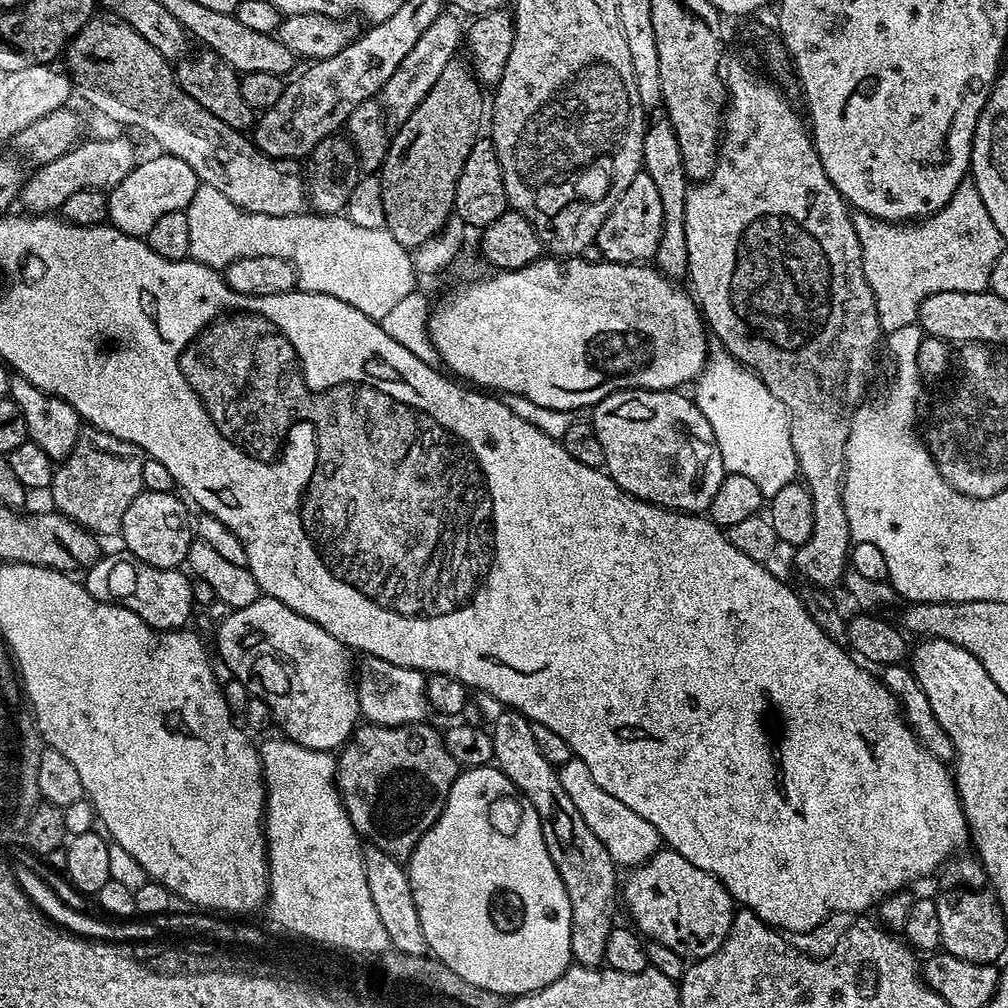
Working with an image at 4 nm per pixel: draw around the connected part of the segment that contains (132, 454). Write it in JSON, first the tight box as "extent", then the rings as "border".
{"extent":[50,426,145,537],"border":[[[91,426],[81,427],[68,457],[55,465],[50,489],[51,507],[66,518],[78,522],[97,537],[115,537],[122,526],[122,514],[126,514],[126,506],[130,506],[130,502],[134,502],[134,498],[138,498],[138,494],[145,491],[142,482],[142,462],[145,458],[144,451],[134,446],[134,442],[114,438],[114,434],[106,434]]]}

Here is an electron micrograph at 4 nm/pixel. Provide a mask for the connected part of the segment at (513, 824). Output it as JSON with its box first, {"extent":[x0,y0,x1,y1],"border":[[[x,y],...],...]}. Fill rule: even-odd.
{"extent":[406,766,573,998],"border":[[[485,766],[461,771],[454,782],[454,786],[448,792],[442,814],[434,822],[434,826],[430,826],[430,830],[418,842],[418,846],[413,850],[412,855],[409,856],[406,861],[406,867],[408,869],[408,877],[410,878],[410,890],[414,894],[414,906],[418,906],[418,922],[422,922],[422,934],[428,943],[428,952],[431,953],[433,957],[441,960],[442,963],[445,963],[450,970],[454,970],[454,974],[458,974],[459,977],[464,978],[466,982],[474,983],[475,986],[484,987],[486,990],[500,992],[501,995],[507,998],[515,998],[529,992],[537,992],[540,988],[546,987],[547,984],[554,982],[561,976],[573,963],[572,951],[570,950],[570,926],[572,925],[572,919],[570,918],[570,898],[566,894],[566,886],[562,886],[562,878],[558,874],[558,870],[550,858],[550,850],[546,850],[546,838],[542,838],[542,826],[538,822],[538,814],[534,810],[534,806],[528,804],[528,801],[521,796],[519,790],[510,782],[510,778],[506,778],[506,774],[501,772],[499,768],[495,766]]]}

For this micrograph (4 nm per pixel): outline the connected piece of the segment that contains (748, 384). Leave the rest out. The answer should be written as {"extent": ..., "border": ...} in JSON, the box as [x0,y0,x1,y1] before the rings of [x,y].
{"extent":[692,350,799,500],"border":[[[716,350],[708,357],[702,372],[697,376],[692,397],[696,405],[705,415],[711,429],[714,430],[715,440],[718,442],[719,453],[727,473],[743,474],[751,478],[765,499],[770,500],[774,494],[795,481],[799,468],[797,456],[794,454],[793,442],[790,440],[788,411],[780,399],[775,398],[760,376],[751,369],[739,364],[729,352]]]}

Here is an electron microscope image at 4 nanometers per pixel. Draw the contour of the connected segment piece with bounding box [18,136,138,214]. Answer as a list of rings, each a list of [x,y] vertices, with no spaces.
[[[116,136],[113,140],[88,140],[76,145],[62,158],[54,158],[54,162],[46,162],[35,169],[36,173],[29,175],[20,191],[19,203],[25,204],[32,214],[52,214],[64,205],[70,194],[78,194],[78,190],[98,188],[110,190],[134,170],[138,162],[136,148],[124,136]]]

